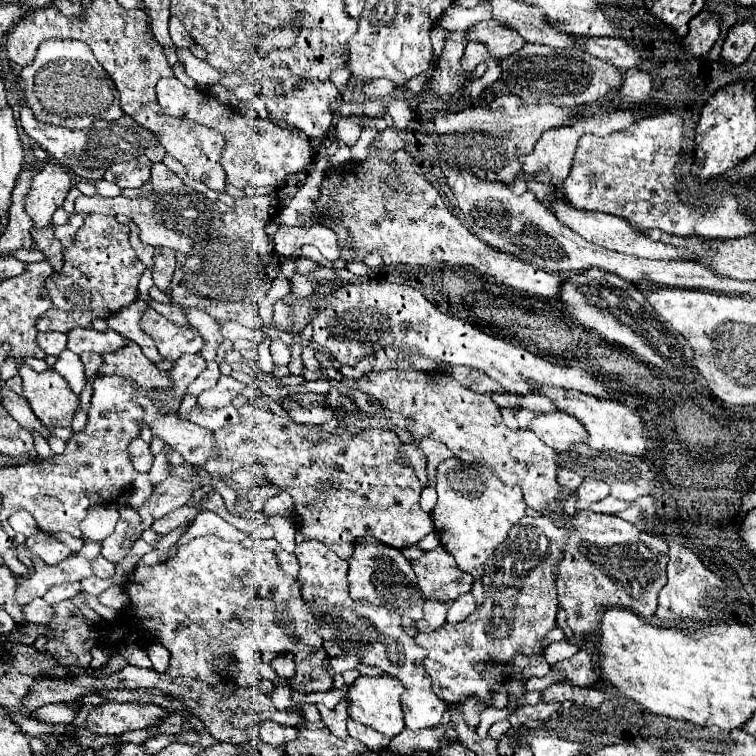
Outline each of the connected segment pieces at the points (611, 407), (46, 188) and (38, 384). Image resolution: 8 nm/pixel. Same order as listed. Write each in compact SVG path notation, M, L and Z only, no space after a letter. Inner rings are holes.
M529 383L529 389L531 389L531 393L537 393L537 395L551 399L559 411L579 419L579 423L583 423L583 427L587 431L585 443L591 449L597 449L597 451L615 449L619 453L637 455L637 457L641 457L645 453L645 449L647 449L645 445L649 441L649 431L645 429L643 419L631 407L625 407L625 405L621 405L617 401L609 401L609 399L597 399L593 395L585 395L575 389L551 387L551 385L539 385L539 383Z
M49 161L43 171L33 177L31 189L23 203L23 209L33 221L33 227L45 229L51 225L51 215L63 205L71 185L73 175L61 169L55 161Z
M25 363L19 367L19 375L23 379L23 397L37 419L43 425L69 427L79 407L79 397L71 391L67 381L55 369L39 373Z

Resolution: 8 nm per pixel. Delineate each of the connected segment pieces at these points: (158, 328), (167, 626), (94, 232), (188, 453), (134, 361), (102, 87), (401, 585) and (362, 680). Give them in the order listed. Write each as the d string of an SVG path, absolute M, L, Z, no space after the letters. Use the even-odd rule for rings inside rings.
M151 307L145 309L139 325L141 325L143 333L147 333L155 341L157 351L163 361L175 363L179 357L183 357L187 353L199 353L205 345L203 337L197 333L197 329L177 327Z
M211 533L203 537L195 537L187 545L181 545L177 557L173 559L167 559L153 567L145 567L139 563L135 571L129 575L125 589L131 599L131 611L137 615L139 625L111 625L103 633L101 629L93 629L71 601L61 601L53 605L53 617L51 617L51 611L49 611L51 605L45 603L43 599L35 599L29 605L25 605L21 609L23 619L35 625L49 623L49 629L55 639L53 641L47 639L45 649L61 665L88 667L92 660L87 650L91 639L109 647L117 643L131 643L131 641L133 643L157 641L171 651L171 663L167 669L171 677L191 677L191 679L201 677L197 681L203 681L209 685L227 683L231 679L233 667L237 667L239 662L257 663L264 651L271 651L277 655L287 653L287 655L295 655L297 659L309 659L317 655L323 643L323 639L317 635L319 625L311 609L307 607L307 601L299 593L297 579L279 569L275 553L249 549L241 543L229 543Z
M89 213L83 227L75 233L73 245L63 249L63 269L47 277L47 291L53 303L53 311L47 311L37 319L37 331L59 331L67 333L71 327L93 327L93 319L107 319L113 313L125 309L137 299L137 285L145 271L145 265L135 257L129 245L129 227L119 223L115 217Z
M141 393L135 397L135 403L139 403L145 411L141 427L149 427L155 437L159 437L165 445L181 453L191 465L201 467L207 457L211 457L211 451L215 451L215 443L209 429L183 421L175 413L159 413L153 407L151 399Z
M127 339L123 351L113 351L111 355L103 355L103 365L99 367L101 375L121 375L133 381L139 389L151 391L159 387L171 387L167 371L157 369L141 351L137 343Z
M49 39L39 45L35 59L21 69L25 83L25 99L35 117L43 123L67 129L87 129L99 119L115 121L123 115L119 107L119 91L109 73L97 63L91 47L75 39ZM59 77L67 77L67 95L59 91Z
M359 539L349 559L347 581L351 589L351 599L365 599L373 605L383 605L401 615L409 613L413 621L423 619L423 593L419 591L411 563L403 557L401 551L387 547L385 543L375 543L375 539Z
M367 675L357 677L353 681L353 685L349 687L349 693L347 693L347 701L349 701L347 713L349 713L349 717L353 721L383 733L385 737L395 737L395 735L399 735L399 731L405 729L403 709L401 709L401 703L399 703L401 693L403 693L403 685L399 683L399 679L391 679L387 675L381 675L381 677L367 677Z

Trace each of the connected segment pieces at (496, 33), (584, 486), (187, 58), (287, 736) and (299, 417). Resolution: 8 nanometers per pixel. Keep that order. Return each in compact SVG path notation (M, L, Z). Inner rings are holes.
M493 19L475 23L473 27L469 27L465 33L465 41L483 43L487 47L489 55L495 59L509 57L511 53L519 51L519 47L523 47L523 43L525 43L513 29L507 29L499 23L495 23Z
M585 479L581 485L579 485L579 493L577 493L577 507L575 511L585 511L589 509L591 503L603 499L609 495L609 485L603 483L603 481L595 481L595 479Z
M177 49L177 57L185 65L185 71L191 79L195 79L197 83L205 83L209 87L219 85L219 81L223 77L219 69L213 69L205 61L199 61L197 57L193 57L193 53L189 49Z
M263 721L261 723L261 731L259 731L259 739L263 739L269 745L283 745L287 741L293 741L297 737L297 729L295 727L287 727L275 721Z
M293 393L277 401L297 425L321 425L333 419L333 411L325 405L323 395L315 393Z

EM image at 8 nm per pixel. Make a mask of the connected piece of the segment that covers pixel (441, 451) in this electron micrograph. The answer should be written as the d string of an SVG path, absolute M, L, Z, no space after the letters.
M423 439L419 443L419 447L423 449L423 453L427 457L427 475L429 475L429 479L435 479L437 465L447 457L453 457L453 453L447 449L447 445L443 445L443 443L435 441L435 439Z

